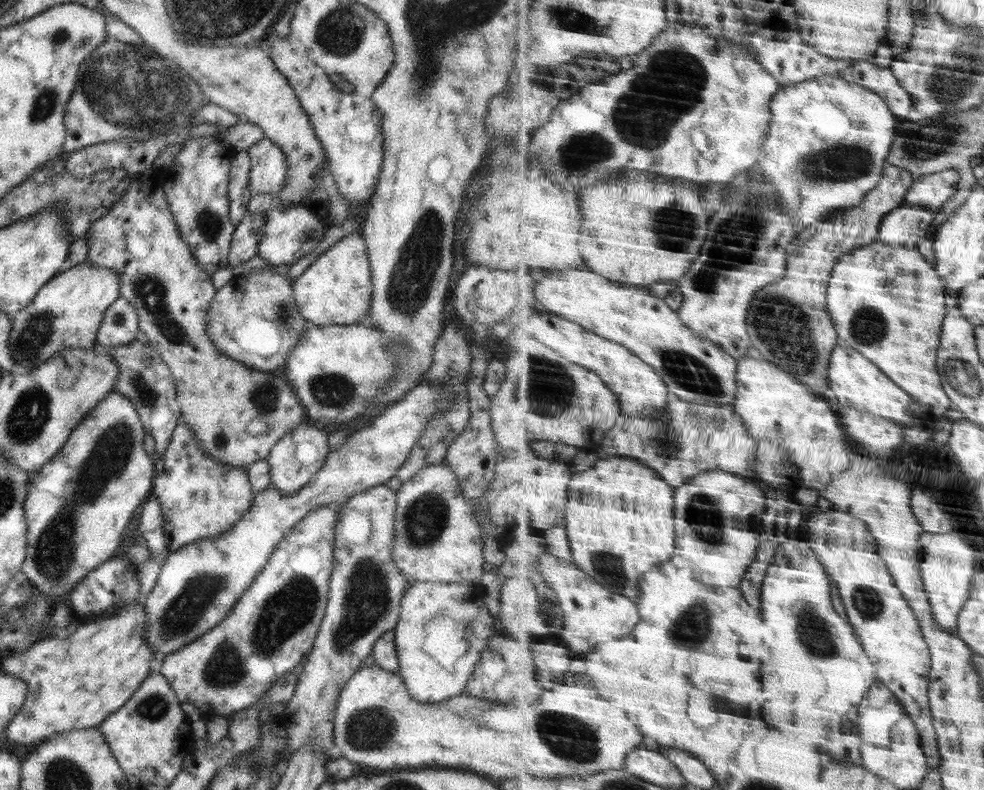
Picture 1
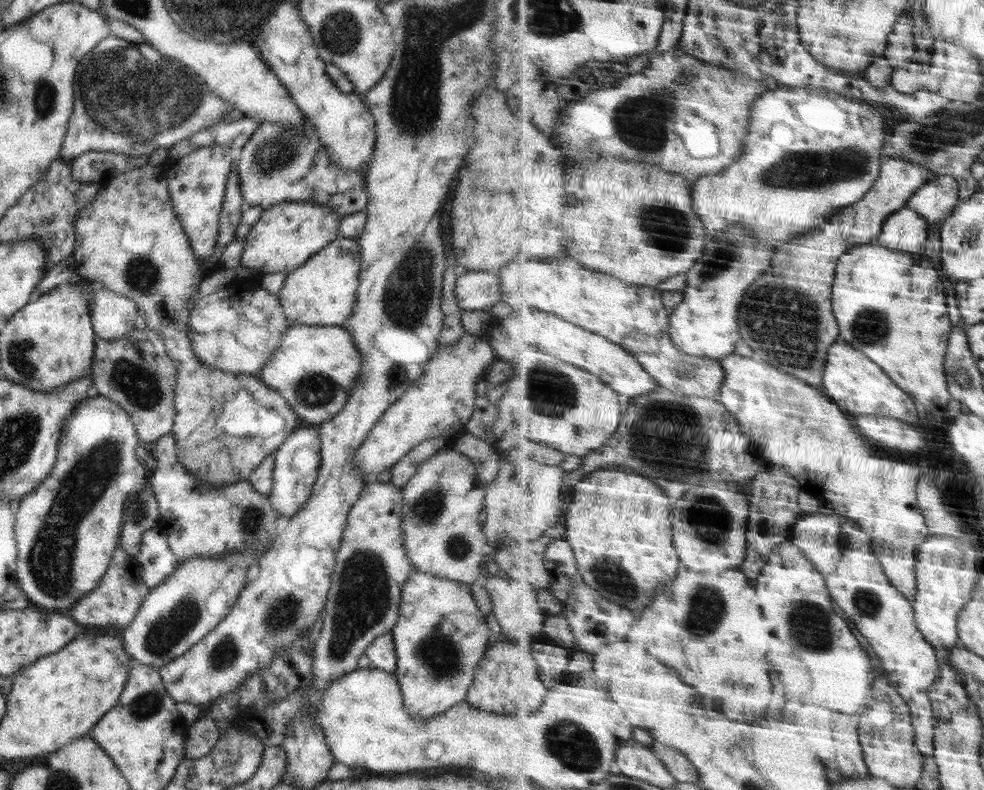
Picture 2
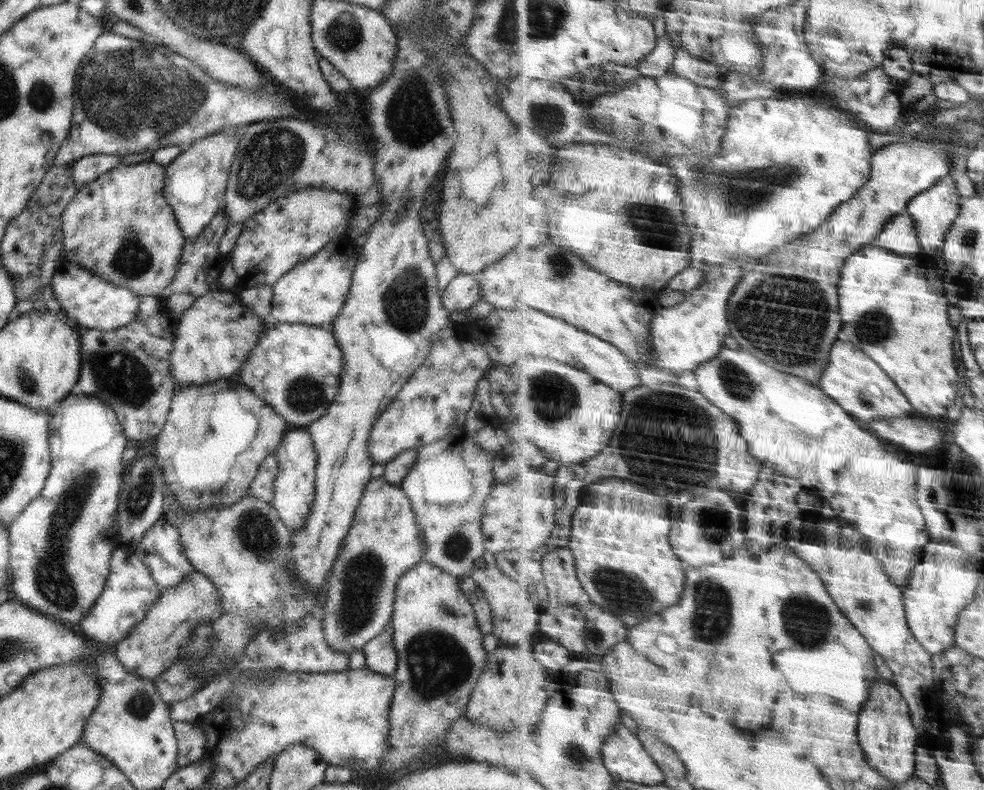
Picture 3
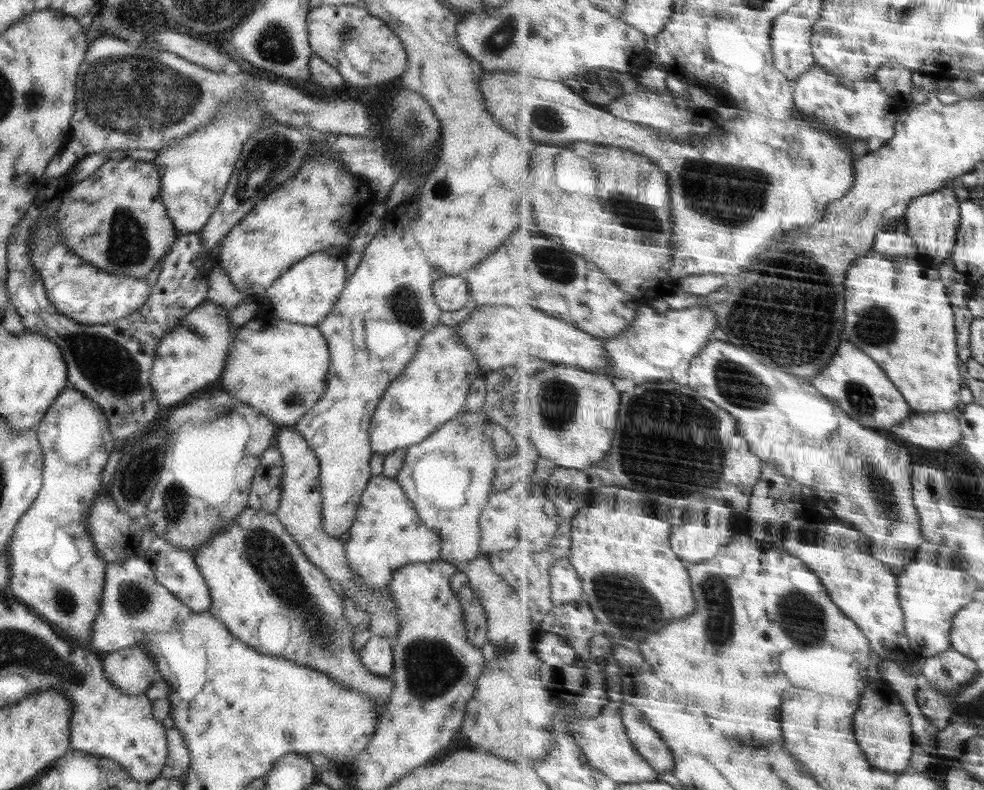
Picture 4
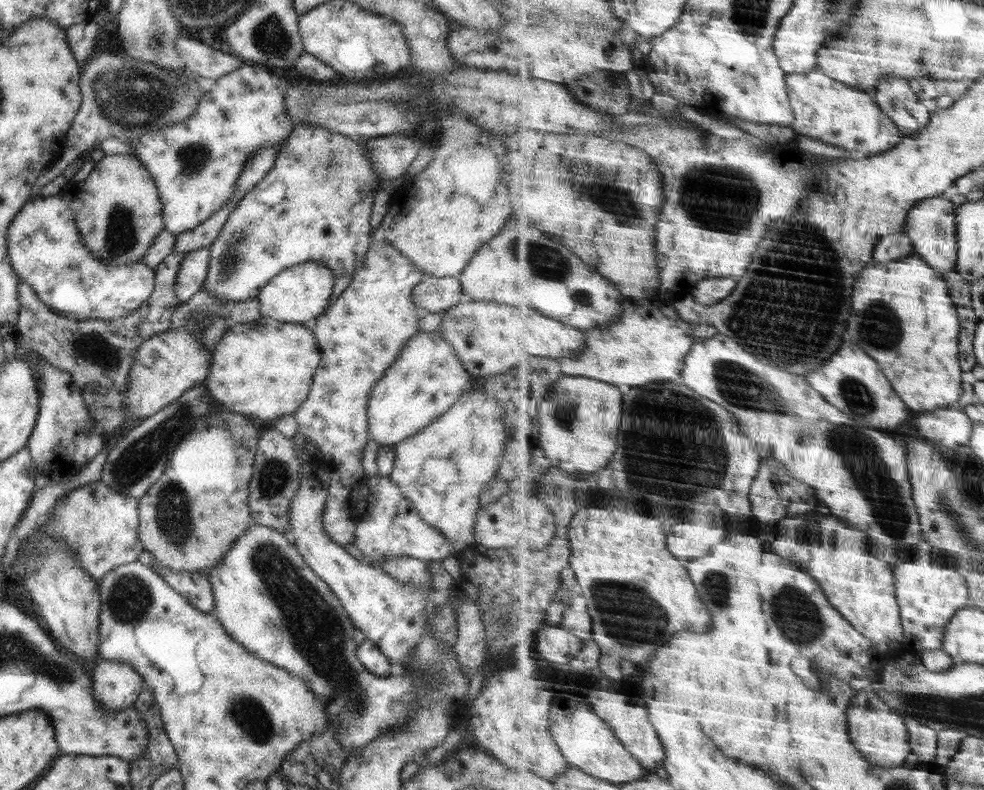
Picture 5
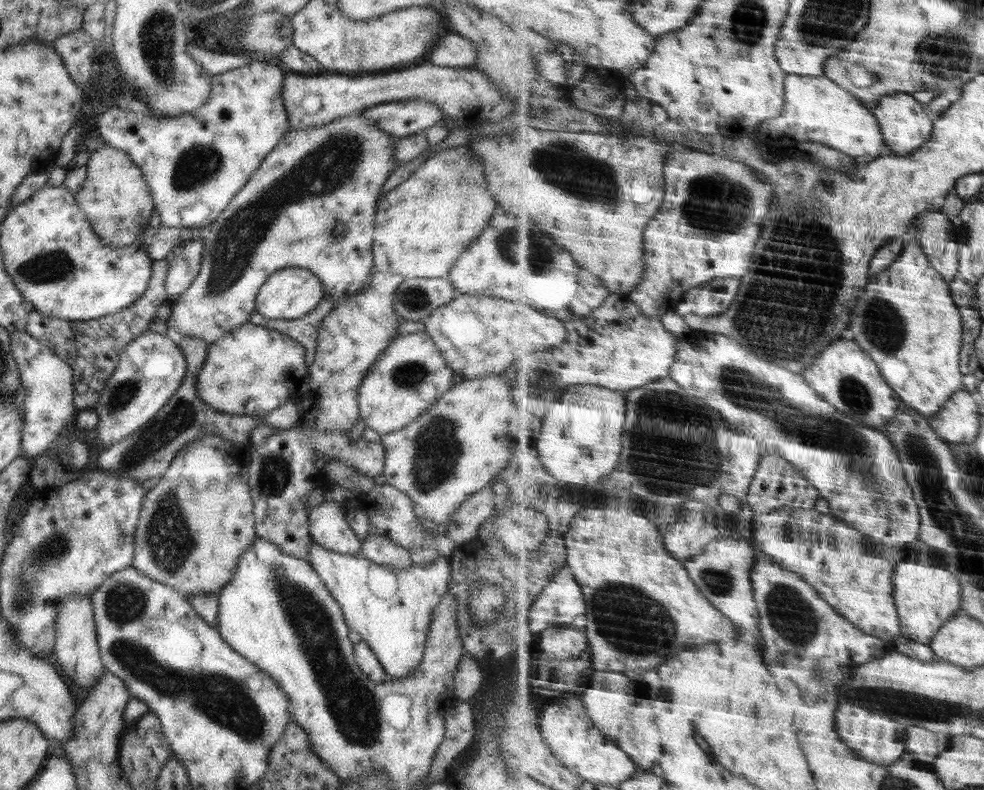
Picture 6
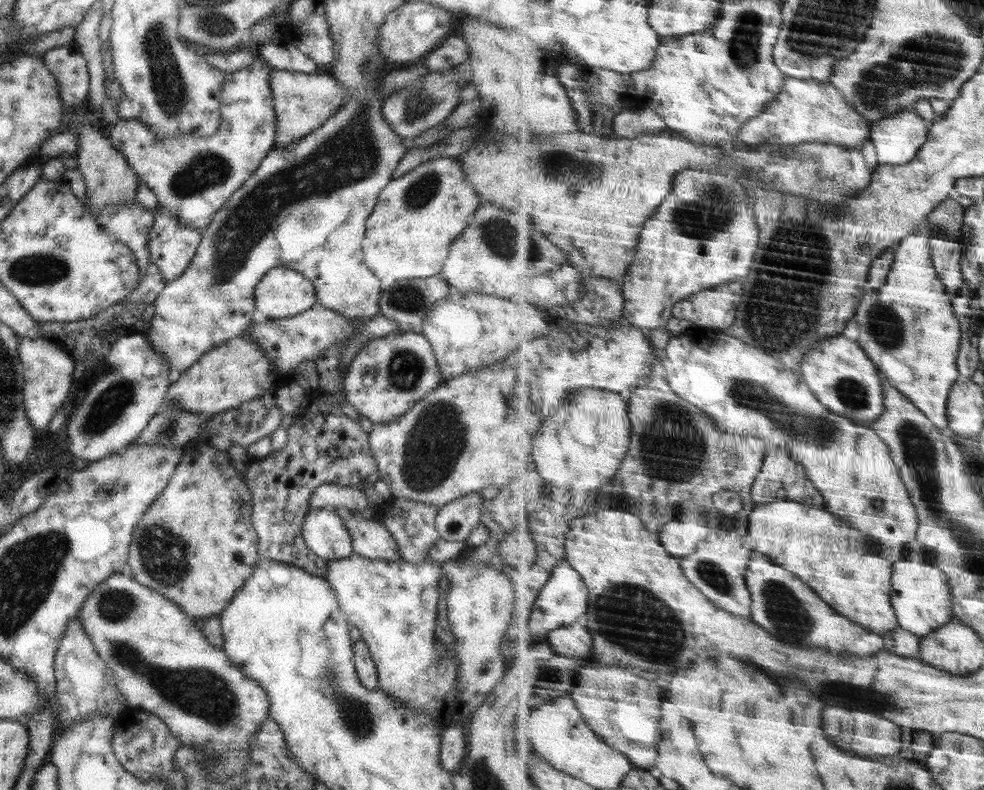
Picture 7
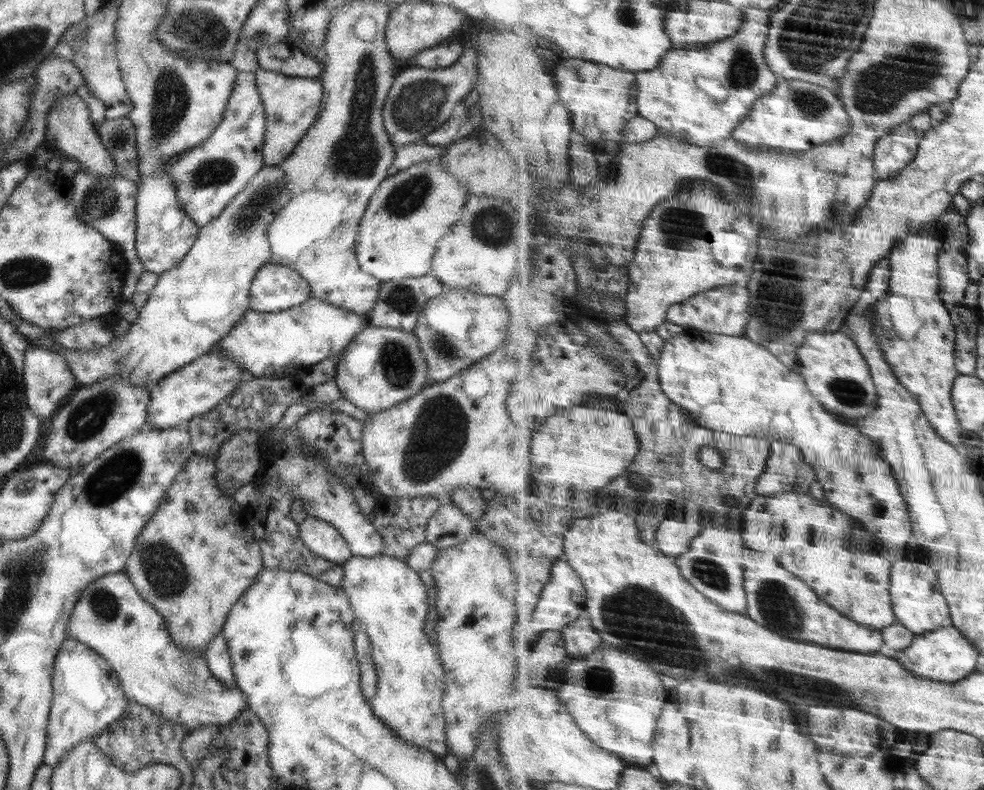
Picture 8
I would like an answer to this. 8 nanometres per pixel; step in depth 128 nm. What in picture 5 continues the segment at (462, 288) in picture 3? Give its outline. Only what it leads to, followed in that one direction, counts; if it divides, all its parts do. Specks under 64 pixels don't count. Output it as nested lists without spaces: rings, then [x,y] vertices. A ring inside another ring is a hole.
[[[426,274],[423,282],[412,290],[412,299],[418,310],[434,313],[456,306],[465,299],[465,295],[458,278],[437,278]]]

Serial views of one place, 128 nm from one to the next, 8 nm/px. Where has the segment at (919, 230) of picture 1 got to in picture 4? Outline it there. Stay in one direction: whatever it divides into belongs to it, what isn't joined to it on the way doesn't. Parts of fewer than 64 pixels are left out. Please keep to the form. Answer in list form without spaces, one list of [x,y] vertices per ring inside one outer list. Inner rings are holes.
[[[907,218],[895,229],[884,231],[876,239],[874,250],[890,256],[910,257],[920,256],[919,246],[909,230]]]

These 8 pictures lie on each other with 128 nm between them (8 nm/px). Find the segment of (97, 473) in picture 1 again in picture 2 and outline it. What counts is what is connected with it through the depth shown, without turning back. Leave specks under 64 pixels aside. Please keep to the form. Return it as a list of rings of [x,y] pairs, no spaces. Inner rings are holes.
[[[98,395],[98,398],[91,396],[86,399],[88,399],[88,402],[86,402],[88,406],[96,406],[96,408],[100,408],[100,410],[104,410],[104,412],[110,412],[110,416],[112,416],[112,430],[110,430],[110,432],[112,432],[112,440],[106,442],[104,446],[98,446],[98,448],[90,450],[88,456],[84,456],[84,454],[78,450],[78,445],[76,445],[76,443],[60,446],[57,461],[55,462],[54,467],[52,467],[50,474],[48,474],[48,477],[44,478],[44,481],[39,486],[34,487],[24,499],[15,504],[16,523],[14,537],[16,537],[16,541],[18,542],[18,557],[16,562],[17,584],[20,589],[26,593],[28,600],[30,600],[35,607],[62,613],[68,613],[68,611],[72,609],[72,605],[74,605],[82,595],[90,593],[90,591],[98,585],[100,577],[102,577],[104,571],[108,569],[113,553],[119,546],[120,530],[124,523],[125,506],[131,497],[139,494],[143,488],[148,485],[149,477],[149,473],[146,472],[147,468],[142,465],[140,460],[136,457],[136,447],[140,444],[140,437],[138,437],[138,433],[136,433],[136,427],[134,427],[134,423],[132,423],[130,415],[128,415],[118,403],[112,401],[112,399],[108,399],[108,397]]]

